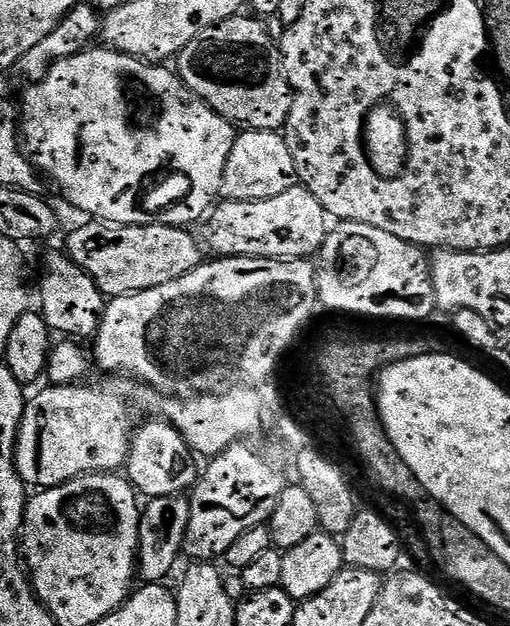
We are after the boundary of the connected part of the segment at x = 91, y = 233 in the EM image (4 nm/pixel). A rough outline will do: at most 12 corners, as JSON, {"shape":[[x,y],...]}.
{"shape":[[84,221],[66,254],[105,297],[199,267],[183,227]]}

